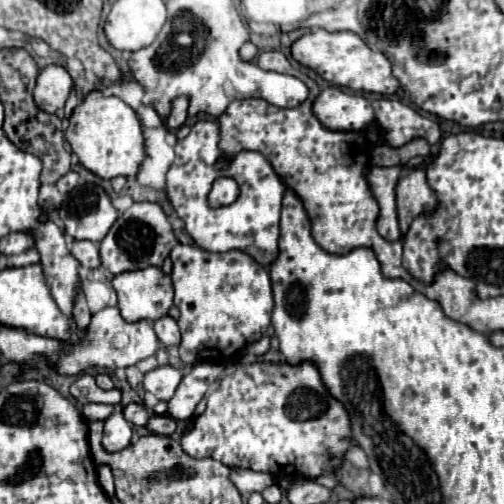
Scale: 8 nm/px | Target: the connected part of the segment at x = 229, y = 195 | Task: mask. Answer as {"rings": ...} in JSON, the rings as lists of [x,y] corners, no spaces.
{"rings":[[[218,178],[214,182],[214,188],[212,188],[210,196],[208,196],[210,204],[214,204],[214,206],[232,204],[236,198],[238,198],[238,184],[230,178]]]}

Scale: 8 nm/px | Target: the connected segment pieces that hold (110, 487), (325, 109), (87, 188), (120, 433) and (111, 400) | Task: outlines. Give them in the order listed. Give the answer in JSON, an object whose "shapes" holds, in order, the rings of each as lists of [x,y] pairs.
{"shapes":[[[[106,464],[98,466],[98,482],[108,496],[114,496],[114,478],[112,478],[112,472]]],[[[328,86],[314,102],[314,114],[334,130],[362,130],[374,120],[374,110],[364,96],[346,94],[338,86]]],[[[84,184],[68,194],[60,218],[74,240],[100,242],[116,222],[118,210],[102,186]]],[[[114,412],[108,416],[104,424],[104,436],[102,436],[102,446],[106,452],[118,452],[130,444],[132,438],[132,428],[124,420],[122,412]]],[[[80,374],[72,386],[70,386],[70,394],[80,402],[80,404],[86,404],[86,402],[102,402],[102,404],[120,404],[120,392],[114,388],[114,390],[102,390],[96,386],[94,378],[88,376],[88,374]]]]}

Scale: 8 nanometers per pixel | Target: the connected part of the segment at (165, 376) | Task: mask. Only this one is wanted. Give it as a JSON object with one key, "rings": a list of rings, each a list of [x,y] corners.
{"rings":[[[158,366],[144,374],[144,390],[152,392],[158,400],[168,402],[182,380],[182,372],[172,366]]]}

